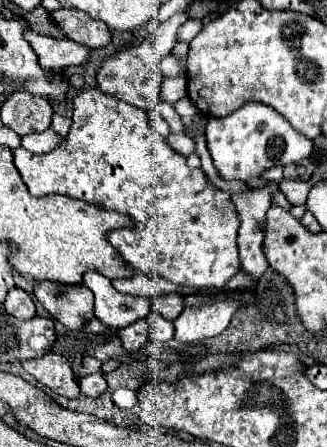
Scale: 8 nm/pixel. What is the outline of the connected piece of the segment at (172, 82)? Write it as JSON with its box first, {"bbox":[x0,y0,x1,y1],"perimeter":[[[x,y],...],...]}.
{"bbox":[163,75,187,105],"perimeter":[[[185,75],[175,77],[175,79],[167,79],[163,83],[163,101],[173,105],[175,101],[179,101],[185,95],[187,95],[187,79],[185,79]]]}

